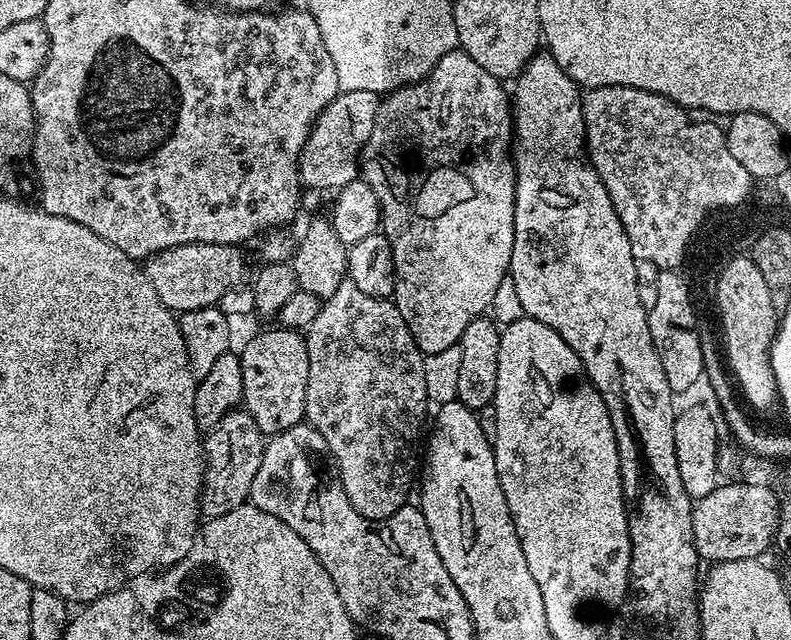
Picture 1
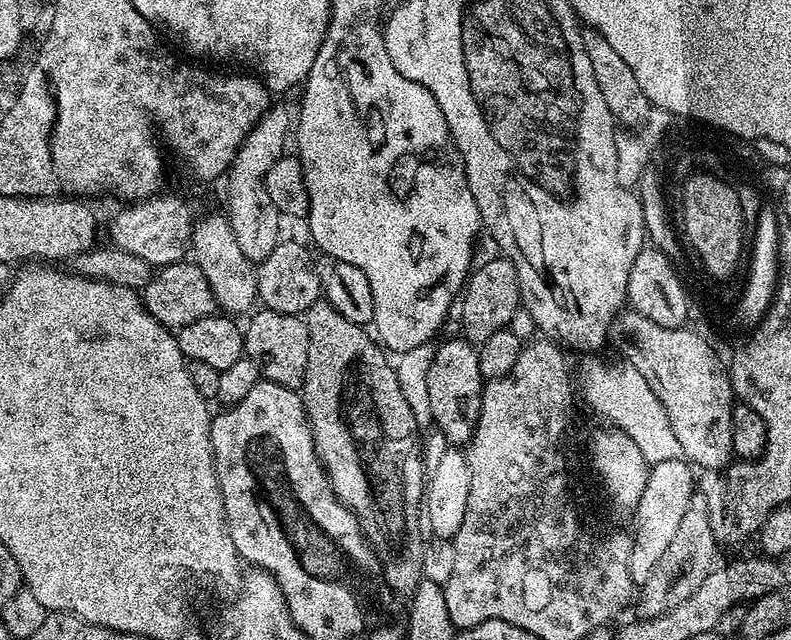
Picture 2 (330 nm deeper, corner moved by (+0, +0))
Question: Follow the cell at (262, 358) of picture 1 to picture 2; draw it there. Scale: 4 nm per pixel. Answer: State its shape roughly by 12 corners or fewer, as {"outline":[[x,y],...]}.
{"outline":[[258,310],[244,356],[261,377],[303,389],[308,331],[300,316]]}

